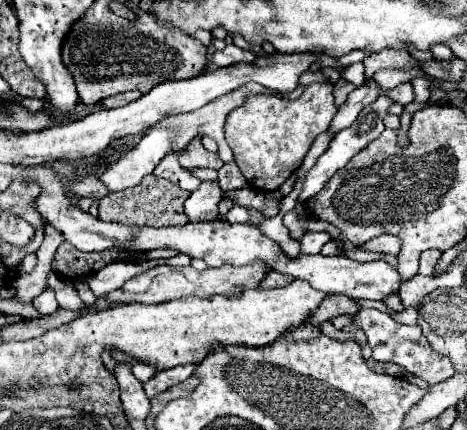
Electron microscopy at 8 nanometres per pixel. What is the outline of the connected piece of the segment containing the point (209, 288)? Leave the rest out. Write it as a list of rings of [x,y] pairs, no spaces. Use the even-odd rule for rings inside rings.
[[[260,262],[248,264],[248,266],[220,266],[220,268],[208,268],[204,272],[194,270],[192,266],[154,266],[152,270],[138,274],[130,278],[122,288],[112,290],[106,298],[110,306],[126,306],[126,304],[162,304],[162,302],[172,302],[172,300],[182,300],[182,298],[212,298],[212,296],[236,296],[242,294],[244,290],[256,288],[264,274],[264,266]]]

